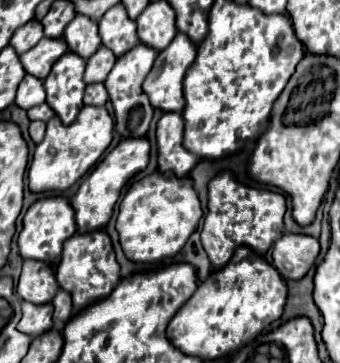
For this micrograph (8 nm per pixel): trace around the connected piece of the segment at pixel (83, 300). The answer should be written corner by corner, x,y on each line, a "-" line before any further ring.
94,230
88,234
74,234
64,242
64,252
56,268
56,280
62,290
70,292
74,310
82,310
102,298
106,298
120,280
120,266
114,256
110,236
104,230

